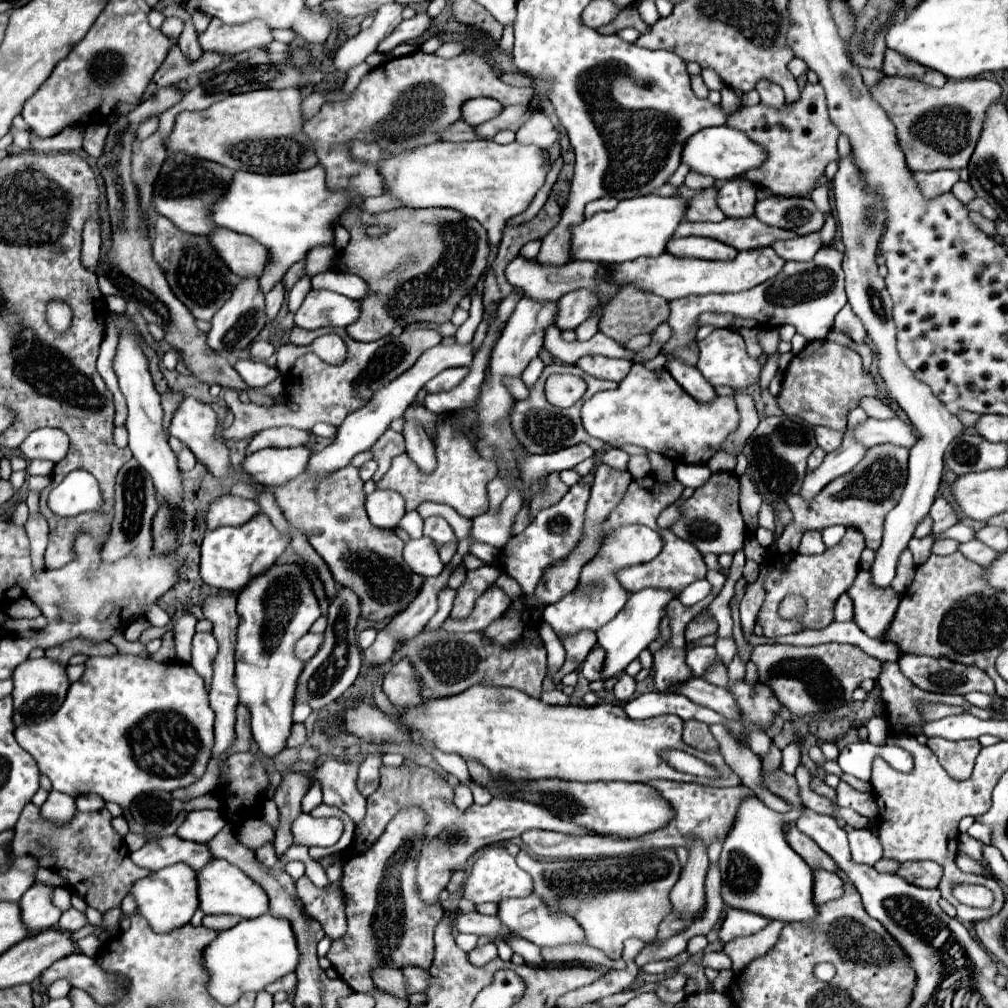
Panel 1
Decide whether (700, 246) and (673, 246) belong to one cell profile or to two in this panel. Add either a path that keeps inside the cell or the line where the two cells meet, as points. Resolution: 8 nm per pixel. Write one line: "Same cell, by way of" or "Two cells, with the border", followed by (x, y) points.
Same cell, by way of (687, 244)

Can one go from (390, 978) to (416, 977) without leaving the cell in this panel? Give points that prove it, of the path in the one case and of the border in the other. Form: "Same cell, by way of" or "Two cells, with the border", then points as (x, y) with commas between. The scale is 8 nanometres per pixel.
Two cells, with the border (402, 969), (404, 977), (406, 978), (407, 990), (409, 994)

